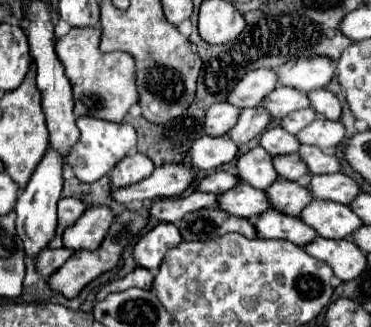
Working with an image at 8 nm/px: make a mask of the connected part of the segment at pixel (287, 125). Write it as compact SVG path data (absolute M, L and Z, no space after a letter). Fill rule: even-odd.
M311 107L307 109L299 109L299 111L293 111L291 115L283 117L281 119L281 127L285 131L291 131L291 135L295 135L297 131L301 131L303 127L307 127L307 123L311 123L315 119L315 111L311 111Z

